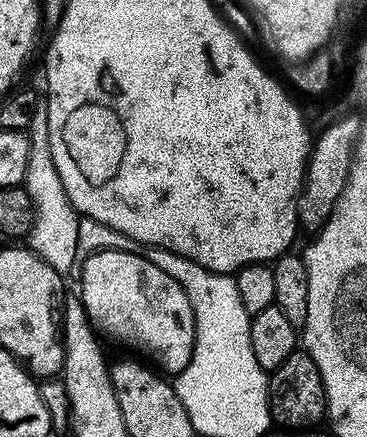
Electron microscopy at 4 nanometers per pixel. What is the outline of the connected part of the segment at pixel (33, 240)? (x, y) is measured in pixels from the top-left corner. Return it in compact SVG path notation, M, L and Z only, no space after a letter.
M45 99L36 102L36 114L28 129L30 137L30 169L26 172L24 187L34 202L34 226L28 237L28 247L44 258L52 270L69 274L79 263L76 258L76 238L80 238L80 213L68 198L54 168L54 159L48 138L48 106Z

